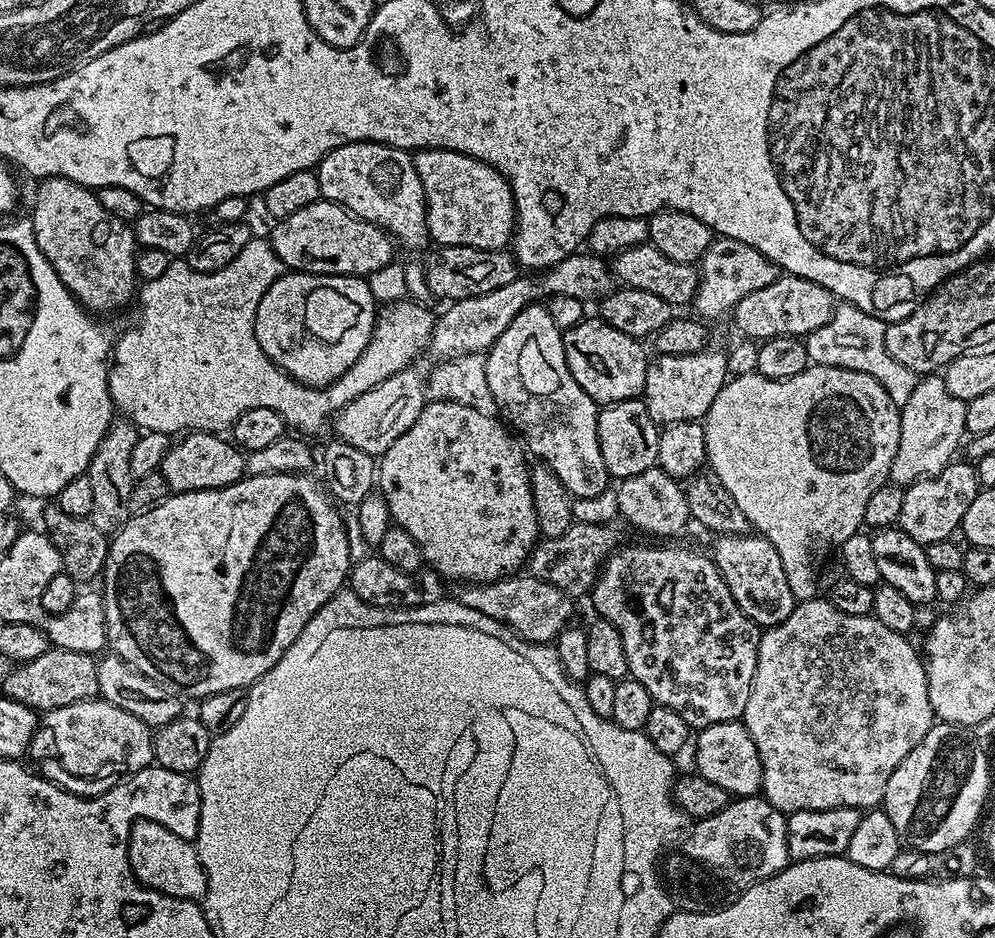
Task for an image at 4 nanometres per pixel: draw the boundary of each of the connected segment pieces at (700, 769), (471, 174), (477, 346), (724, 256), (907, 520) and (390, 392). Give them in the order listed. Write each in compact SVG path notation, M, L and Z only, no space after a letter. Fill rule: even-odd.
M740 720L730 722L718 722L714 726L706 726L699 729L694 736L694 748L696 744L696 768L695 771L706 782L714 782L714 786L722 786L722 790L728 792L729 797L755 796L762 789L762 762L758 758L758 746L754 746L754 738L746 730L746 726Z
M441 148L419 149L412 161L422 180L428 235L437 245L474 246L482 250L509 247L516 230L516 203L505 176L486 166L486 162L478 162L478 158Z
M580 250L575 256L562 258L562 262L543 274L517 274L514 282L506 282L506 286L501 286L499 290L490 290L490 294L449 303L445 307L448 309L432 325L430 352L440 356L436 358L465 356L471 352L487 353L492 343L502 334L502 330L506 330L506 326L514 322L514 318L527 304L544 302L551 296L565 296L581 302L603 300L614 291L614 277L609 265L600 260L603 259L599 255Z
M725 236L713 239L712 245L706 250L704 259L698 265L700 285L696 291L694 308L705 321L713 322L719 316L733 311L746 294L754 294L754 290L762 290L762 286L770 286L778 275L778 269L766 254L754 250L754 246L746 246L746 242L738 242Z
M950 463L938 475L916 480L904 488L898 527L910 534L914 542L927 546L957 535L958 529L964 523L966 510L970 502L974 502L978 491L975 467L971 463L963 463Z
M416 366L406 367L398 374L386 378L386 382L378 382L374 390L366 390L366 394L354 398L354 402L336 413L335 435L350 446L358 446L358 450L379 458L386 450L390 450L390 446L394 446L398 438L402 438L402 434L406 434L406 430L410 430L410 426L414 426L414 418L422 414L425 403L425 373L420 373Z

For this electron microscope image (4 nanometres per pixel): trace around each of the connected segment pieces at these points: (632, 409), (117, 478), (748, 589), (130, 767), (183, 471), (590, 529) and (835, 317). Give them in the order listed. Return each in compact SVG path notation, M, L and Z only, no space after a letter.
M643 399L605 404L597 411L596 417L598 446L602 450L602 462L606 462L609 477L621 482L634 474L657 467L660 428L654 422L654 418L650 418L650 410L646 410Z
M124 418L117 419L108 428L108 433L102 438L88 467L86 475L90 478L94 503L87 519L91 520L98 530L102 530L106 537L119 532L122 525L133 515L130 510L130 490L134 483L130 474L130 453L133 452L134 442L138 442L140 435L135 424Z
M745 534L743 536L716 536L713 539L710 559L716 569L722 574L730 594L734 594L734 602L761 629L772 628L778 622L786 622L798 601L794 594L790 594L790 585L786 583L786 570L782 570L782 558L778 558L778 550L770 546L766 537L759 534Z
M93 698L43 713L42 723L34 737L34 753L36 752L38 759L57 764L66 775L73 776L84 784L102 786L127 780L128 777L138 774L138 770L149 767L154 760L153 739L153 729L146 727L138 718L134 718L134 714L126 714L126 710L118 710L118 706L110 702Z
M189 432L177 440L180 441L169 447L158 469L162 478L166 478L169 493L225 488L244 479L246 456L231 439L215 432Z
M573 522L564 534L544 538L537 543L528 553L527 571L542 582L550 582L550 586L562 590L567 596L587 597L596 585L600 569L621 547L620 536L612 527L608 522Z
M837 303L830 322L826 322L826 326L818 326L818 330L814 330L804 340L808 359L812 364L838 366L870 374L870 378L874 378L874 382L878 382L878 386L882 386L882 390L890 394L897 406L902 406L910 399L910 394L914 394L918 374L910 370L910 366L902 366L902 362L890 358L890 350L886 350L885 327L885 321L871 312L858 310L858 306L853 304Z

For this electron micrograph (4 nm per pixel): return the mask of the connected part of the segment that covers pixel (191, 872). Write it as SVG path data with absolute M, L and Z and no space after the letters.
M138 819L132 823L128 839L128 857L131 869L140 884L156 892L164 893L179 900L201 901L208 889L208 880L195 845L182 839L161 823L152 819Z

